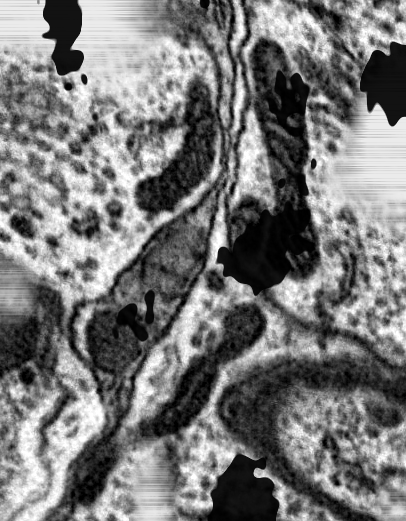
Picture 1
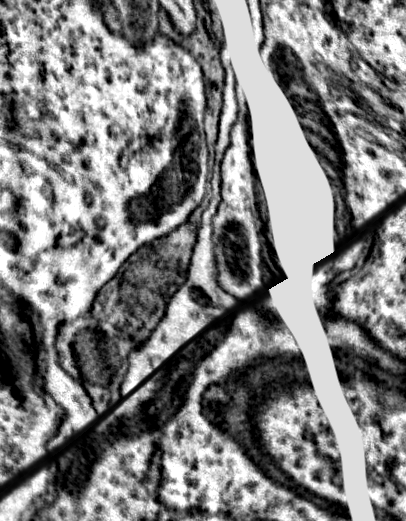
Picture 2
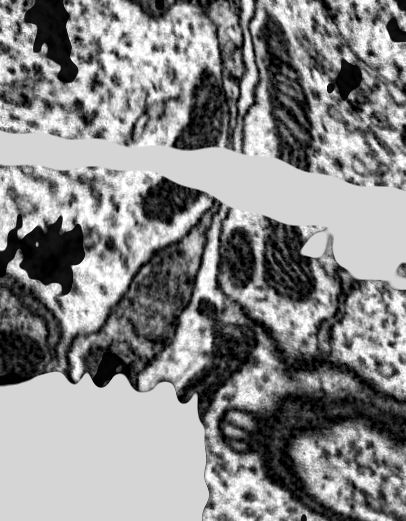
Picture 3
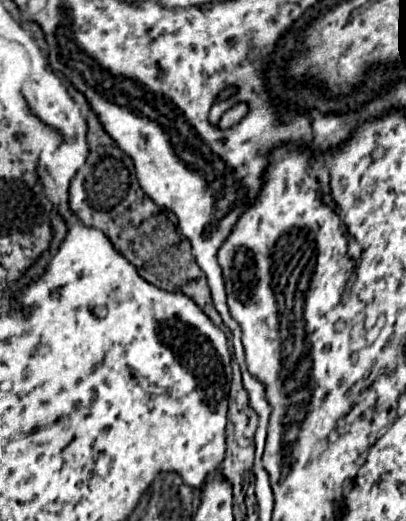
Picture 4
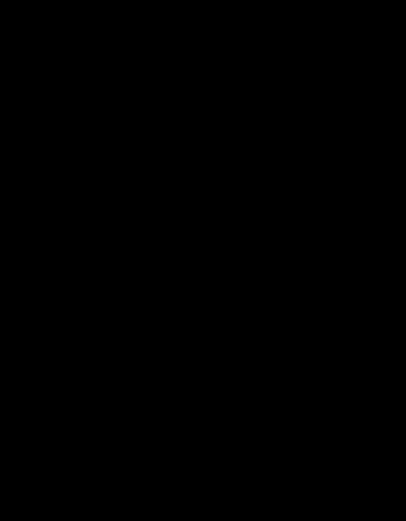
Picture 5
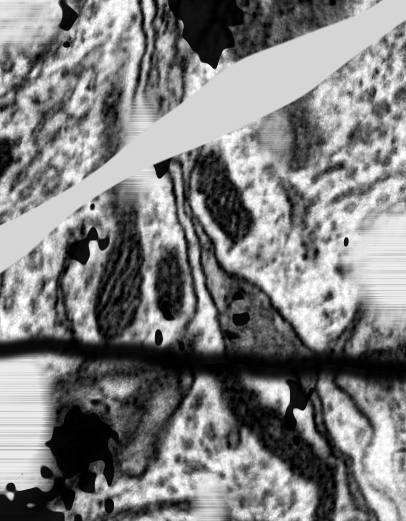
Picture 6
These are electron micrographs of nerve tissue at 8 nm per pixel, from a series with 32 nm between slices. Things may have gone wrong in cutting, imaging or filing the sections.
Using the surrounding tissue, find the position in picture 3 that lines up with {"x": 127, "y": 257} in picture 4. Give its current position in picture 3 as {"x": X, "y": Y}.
{"x": 122, "y": 301}

